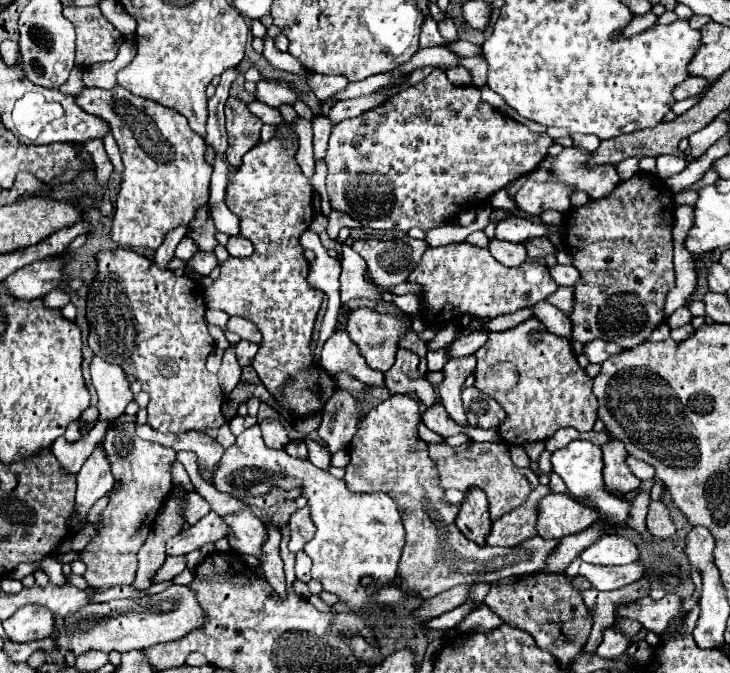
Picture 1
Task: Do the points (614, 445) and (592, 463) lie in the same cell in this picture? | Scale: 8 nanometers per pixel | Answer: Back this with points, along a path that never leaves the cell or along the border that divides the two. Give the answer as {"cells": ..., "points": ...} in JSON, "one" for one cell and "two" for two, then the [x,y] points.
{"cells":"two","points":[[602,448],[604,458],[603,478],[605,481],[605,488],[609,492],[611,492],[611,494],[614,494],[619,498],[624,498]]}

